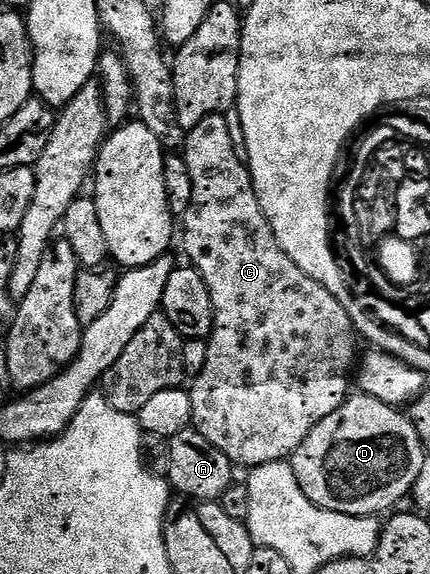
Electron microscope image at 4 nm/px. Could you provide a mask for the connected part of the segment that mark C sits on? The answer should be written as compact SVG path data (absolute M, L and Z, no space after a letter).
M216 113L203 119L203 123L199 123L199 127L186 132L183 146L183 156L187 168L191 171L191 183L193 184L191 207L185 212L183 218L185 253L193 260L190 261L192 268L197 269L203 283L207 283L207 291L211 291L211 303L213 304L213 332L207 338L207 361L197 377L192 378L189 394L193 412L192 428L197 429L203 435L203 439L207 439L207 443L219 447L219 451L223 451L223 455L227 455L227 459L234 465L252 467L292 458L299 443L303 443L303 439L307 439L307 435L311 435L313 428L319 423L323 423L323 419L327 419L327 415L331 415L331 411L339 411L339 407L351 392L349 381L351 385L351 374L354 372L355 362L359 357L359 352L357 353L359 337L353 328L353 320L347 315L343 303L339 303L339 299L335 299L335 295L331 295L331 291L327 291L327 287L315 283L315 279L311 279L306 273L299 271L299 267L295 267L291 255L287 255L287 251L283 251L283 247L279 247L279 243L275 239L275 231L271 231L271 223L267 223L267 215L263 215L263 207L255 195L249 166L239 152L234 126L233 129L229 126L227 118L228 116Z

